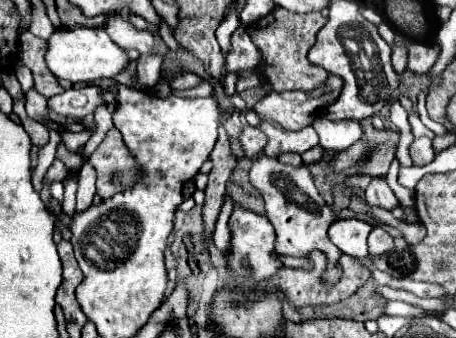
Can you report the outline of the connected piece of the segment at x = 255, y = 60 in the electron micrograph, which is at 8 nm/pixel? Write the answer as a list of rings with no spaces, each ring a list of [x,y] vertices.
[[[239,26],[233,32],[231,38],[231,52],[225,56],[225,64],[229,72],[245,70],[245,68],[257,68],[261,64],[261,52],[251,42],[251,36],[247,34],[247,26]]]

